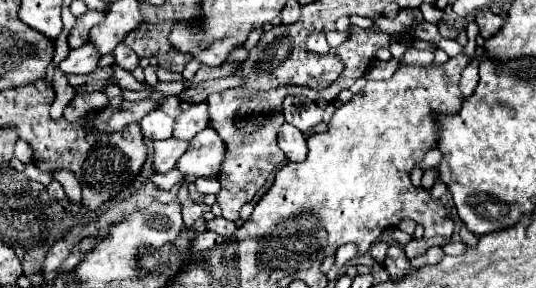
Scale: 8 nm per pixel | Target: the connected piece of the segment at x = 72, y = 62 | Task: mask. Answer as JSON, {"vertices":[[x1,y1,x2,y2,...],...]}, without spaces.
{"vertices":[[84,44,78,50,70,50,68,56,58,64,58,68,68,76,68,74,90,74,96,70,96,64,100,60,100,54,92,44]]}

